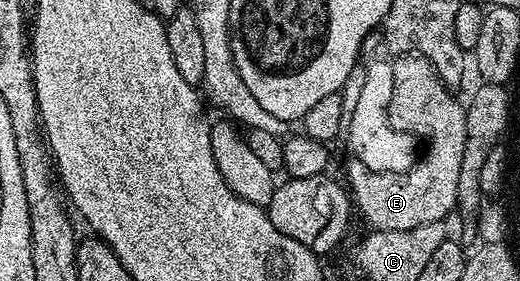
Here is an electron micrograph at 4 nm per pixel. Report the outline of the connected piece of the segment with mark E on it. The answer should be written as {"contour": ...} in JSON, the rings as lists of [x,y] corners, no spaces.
{"contour":[[[400,56],[392,63],[394,68],[394,96],[388,109],[392,126],[405,134],[415,134],[426,143],[422,157],[407,174],[375,174],[360,162],[349,161],[347,187],[354,197],[358,214],[369,222],[372,230],[404,230],[417,228],[431,222],[444,222],[448,213],[456,210],[458,196],[458,174],[462,172],[462,152],[466,148],[466,116],[462,102],[455,98],[453,91],[445,86],[438,72],[426,59],[419,56]]]}

